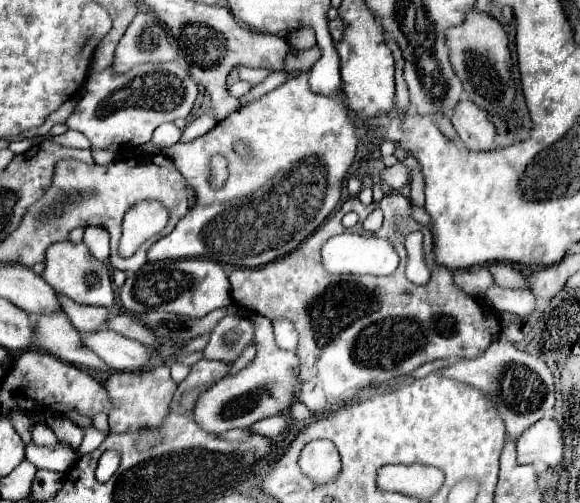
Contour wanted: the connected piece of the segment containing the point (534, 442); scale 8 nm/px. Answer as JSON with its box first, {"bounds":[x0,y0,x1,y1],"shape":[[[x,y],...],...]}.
{"bounds":[516,419,564,467],"shape":[[[554,419],[536,421],[516,439],[520,463],[556,467],[564,459],[564,441],[560,425]]]}

